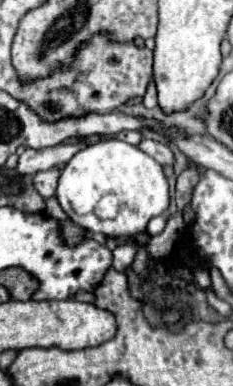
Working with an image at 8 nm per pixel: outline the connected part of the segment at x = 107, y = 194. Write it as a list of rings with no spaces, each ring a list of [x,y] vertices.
[[[119,139],[99,141],[75,153],[61,169],[57,199],[73,223],[105,237],[143,233],[149,219],[169,207],[169,185],[163,167],[139,147]]]

